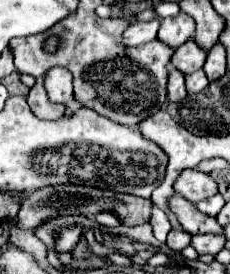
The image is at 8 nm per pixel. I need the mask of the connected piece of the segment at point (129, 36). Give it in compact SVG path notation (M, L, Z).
M157 19L149 21L149 23L133 23L133 27L127 27L125 33L123 33L123 45L135 47L135 45L149 43L157 37L157 29L159 29Z

